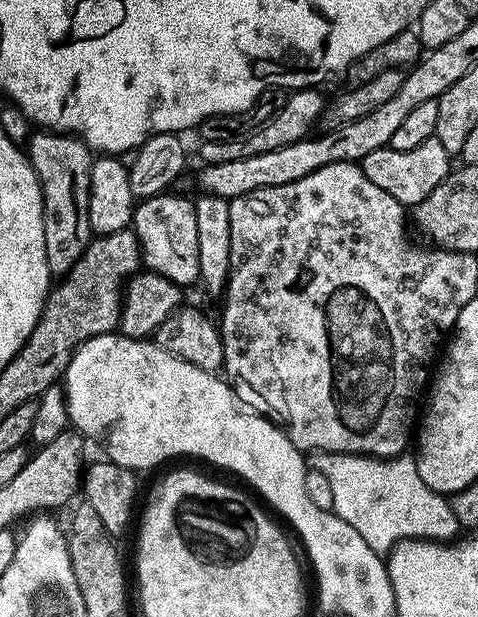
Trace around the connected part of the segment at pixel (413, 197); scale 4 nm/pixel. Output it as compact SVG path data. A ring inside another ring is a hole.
M433 134L413 149L393 149L390 145L373 149L369 157L361 160L361 166L365 177L373 181L373 185L385 189L389 197L397 197L404 208L413 209L425 201L425 197L429 197L429 193L433 193L433 189L437 189L437 185L441 185L441 181L445 181L445 177L451 174L453 157Z

